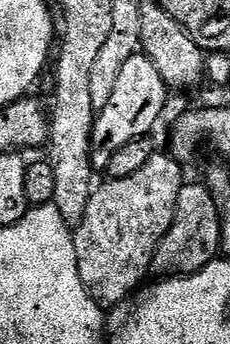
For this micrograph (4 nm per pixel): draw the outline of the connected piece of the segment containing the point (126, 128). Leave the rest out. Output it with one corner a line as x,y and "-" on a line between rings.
135,53
131,56
131,60
127,60
127,64
123,64
119,76
115,79
115,88
111,88
111,100
103,104
103,108
97,112
97,119
93,122
91,164
94,171
108,171
111,156
115,156
115,152
123,148
123,144
131,144
131,140
147,138
154,133
152,130
156,128
157,121
160,120
161,113
164,112
165,105
169,102
169,94
171,95
170,87
165,85
163,76
159,76
155,64
151,64
151,60
145,54

